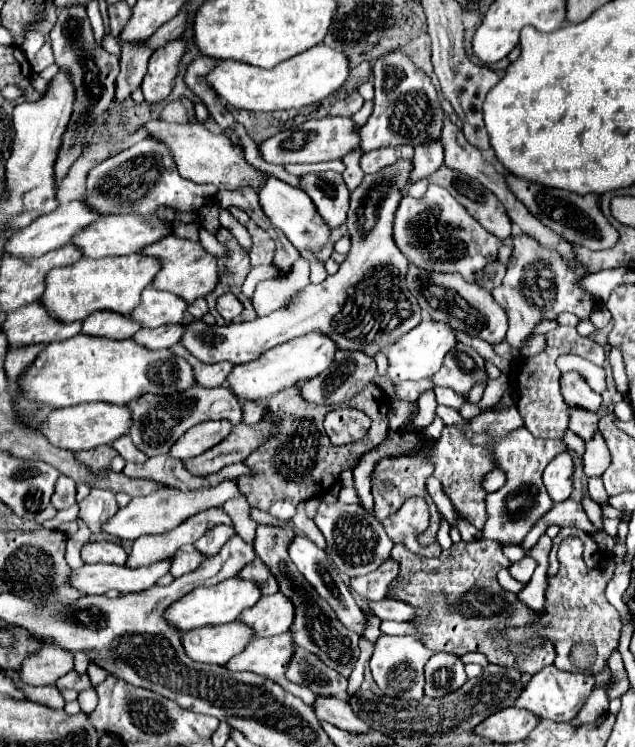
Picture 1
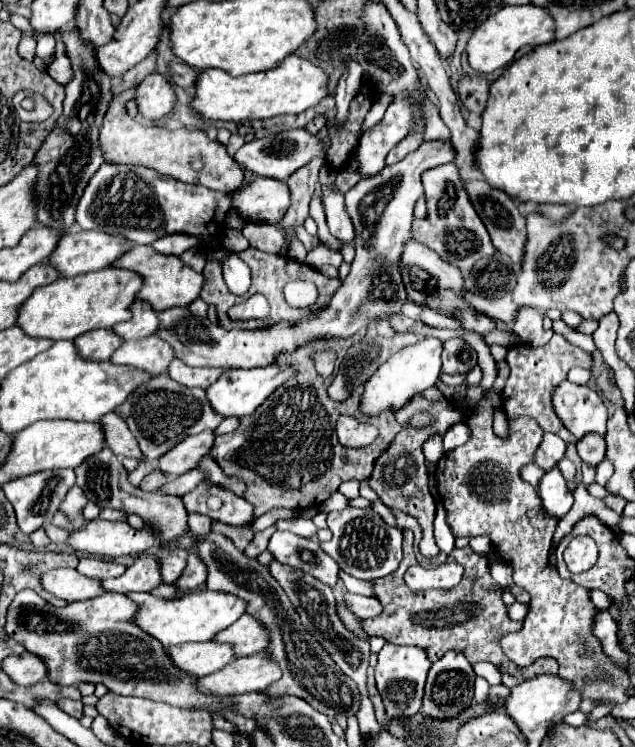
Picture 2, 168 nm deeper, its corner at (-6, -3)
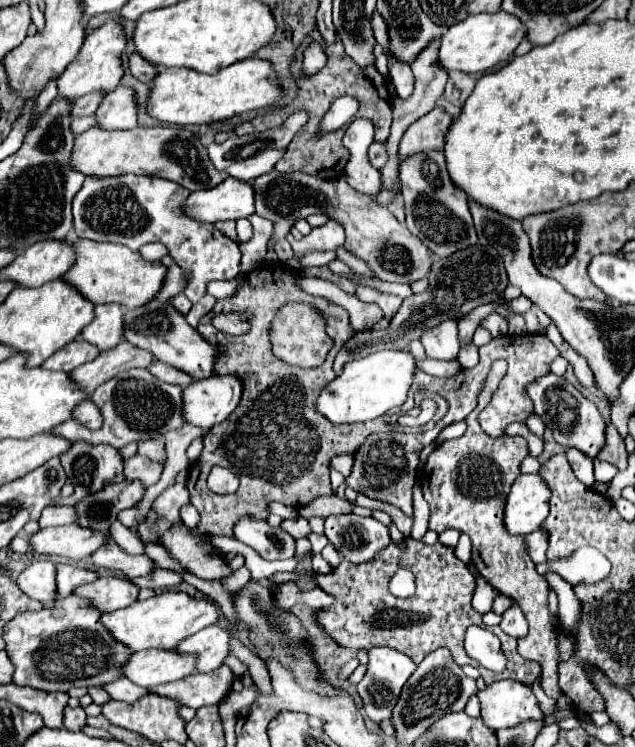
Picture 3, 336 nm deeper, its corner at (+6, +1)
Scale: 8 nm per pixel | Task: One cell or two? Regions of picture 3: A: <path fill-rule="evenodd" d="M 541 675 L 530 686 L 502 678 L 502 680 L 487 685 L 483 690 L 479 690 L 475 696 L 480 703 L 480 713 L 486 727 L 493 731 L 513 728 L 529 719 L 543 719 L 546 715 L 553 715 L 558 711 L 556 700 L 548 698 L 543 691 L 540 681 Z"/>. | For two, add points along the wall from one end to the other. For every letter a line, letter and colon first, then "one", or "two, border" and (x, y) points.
A: two, border (530, 686), (537, 701), (544, 715)

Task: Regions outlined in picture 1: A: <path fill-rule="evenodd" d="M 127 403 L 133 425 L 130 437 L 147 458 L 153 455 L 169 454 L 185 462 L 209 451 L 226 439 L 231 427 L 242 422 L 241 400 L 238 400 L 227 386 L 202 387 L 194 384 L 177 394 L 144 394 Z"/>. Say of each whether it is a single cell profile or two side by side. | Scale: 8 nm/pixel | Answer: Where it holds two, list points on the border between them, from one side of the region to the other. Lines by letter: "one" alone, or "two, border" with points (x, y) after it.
A: two, border (233, 425), (227, 419), (205, 420), (194, 424), (169, 449), (169, 453)

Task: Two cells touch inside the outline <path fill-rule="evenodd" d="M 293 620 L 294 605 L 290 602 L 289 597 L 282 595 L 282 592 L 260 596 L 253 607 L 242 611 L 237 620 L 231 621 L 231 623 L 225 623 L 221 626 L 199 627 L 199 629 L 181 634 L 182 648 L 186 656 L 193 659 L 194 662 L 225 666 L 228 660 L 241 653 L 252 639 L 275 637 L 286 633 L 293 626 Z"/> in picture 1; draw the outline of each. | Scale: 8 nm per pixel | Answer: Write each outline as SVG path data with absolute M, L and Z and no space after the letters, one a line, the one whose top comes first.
M282 592L260 596L257 603L242 611L237 620L252 628L255 638L275 637L293 626L294 605Z
M235 620L221 626L186 631L181 634L181 643L186 656L194 662L225 666L254 638L252 628Z

